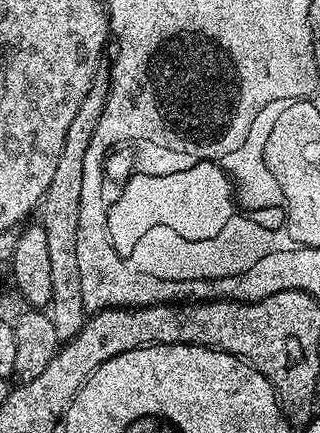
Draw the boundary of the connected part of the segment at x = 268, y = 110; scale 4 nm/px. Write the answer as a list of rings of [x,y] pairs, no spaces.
[[[277,97],[260,105],[252,115],[252,124],[248,124],[248,129],[244,130],[243,140],[235,148],[228,147],[228,152],[224,152],[224,166],[228,166],[228,176],[232,176],[232,184],[228,184],[228,204],[232,204],[240,216],[264,216],[264,210],[278,210],[280,216],[288,216],[288,198],[268,166],[266,144],[270,140],[272,120],[278,118],[280,112],[296,106],[300,99]]]

